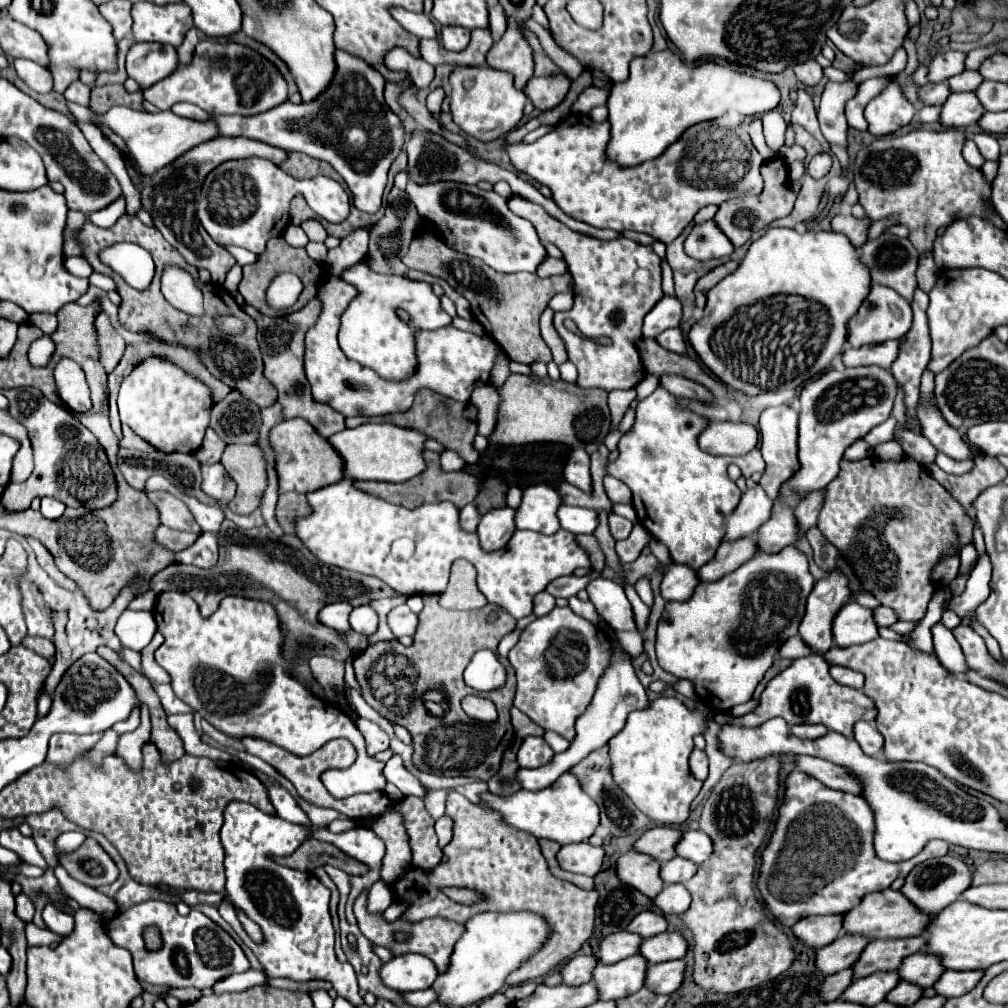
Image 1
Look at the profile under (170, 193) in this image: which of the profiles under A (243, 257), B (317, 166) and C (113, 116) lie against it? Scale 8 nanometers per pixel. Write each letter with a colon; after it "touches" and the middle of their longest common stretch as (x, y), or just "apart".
A: touches (230, 254)
B: touches (282, 159)
C: touches (180, 155)

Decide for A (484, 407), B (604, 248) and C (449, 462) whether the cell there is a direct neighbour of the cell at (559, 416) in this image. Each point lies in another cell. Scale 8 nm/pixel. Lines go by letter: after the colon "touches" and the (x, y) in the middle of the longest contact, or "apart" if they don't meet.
A: touches (497, 412)
B: touches (590, 387)
C: apart

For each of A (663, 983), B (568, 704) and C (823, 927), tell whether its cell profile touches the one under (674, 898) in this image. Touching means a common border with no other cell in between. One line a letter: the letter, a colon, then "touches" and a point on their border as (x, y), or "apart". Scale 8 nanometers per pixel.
A: apart
B: apart
C: apart

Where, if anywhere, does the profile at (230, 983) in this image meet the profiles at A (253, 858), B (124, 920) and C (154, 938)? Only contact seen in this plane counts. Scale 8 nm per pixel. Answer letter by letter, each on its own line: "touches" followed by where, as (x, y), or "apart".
A: touches (265, 972)
B: touches (232, 974)
C: apart

